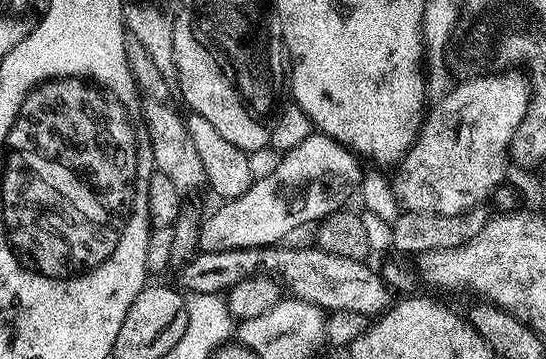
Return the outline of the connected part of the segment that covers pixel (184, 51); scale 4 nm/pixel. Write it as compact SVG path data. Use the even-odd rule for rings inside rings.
M194 17L174 18L172 31L172 47L176 55L173 76L178 77L176 89L182 92L186 100L187 110L196 115L204 115L228 143L236 143L245 153L252 154L257 149L269 146L270 137L262 133L262 125L254 125L250 117L246 117L246 109L242 109L242 101L238 101L238 93L234 93L234 85L230 85L230 73L226 73L226 61L218 57L218 49L210 45L210 41L202 41L198 37L198 25L194 25Z

